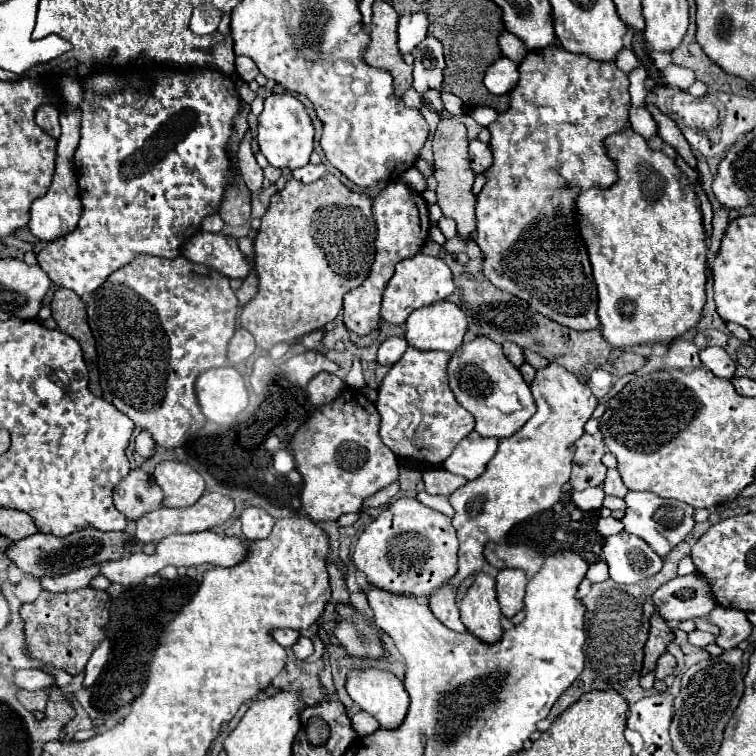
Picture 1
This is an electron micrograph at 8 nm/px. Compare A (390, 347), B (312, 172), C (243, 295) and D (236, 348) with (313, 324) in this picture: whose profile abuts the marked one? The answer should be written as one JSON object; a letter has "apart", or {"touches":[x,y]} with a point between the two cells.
{"A":"apart","B":{"touches":[307,183]},"C":{"touches":[257,284]},"D":{"touches":[248,330]}}

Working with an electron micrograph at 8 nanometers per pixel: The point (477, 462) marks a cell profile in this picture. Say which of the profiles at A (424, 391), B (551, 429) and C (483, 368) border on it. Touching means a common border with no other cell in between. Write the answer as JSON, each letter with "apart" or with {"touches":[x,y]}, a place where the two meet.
{"A":{"touches":[455,447]},"B":{"touches":[486,463]},"C":{"touches":[486,436]}}

